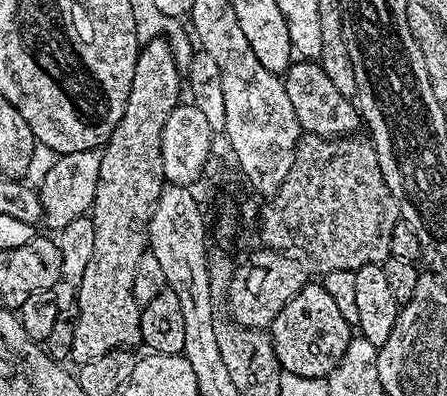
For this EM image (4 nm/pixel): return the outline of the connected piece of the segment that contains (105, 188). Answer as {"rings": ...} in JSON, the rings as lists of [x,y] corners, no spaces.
{"rings":[[[161,38],[142,44],[137,57],[137,69],[133,69],[133,85],[129,89],[125,113],[101,151],[101,173],[97,181],[95,200],[89,212],[89,218],[93,221],[93,257],[85,268],[85,277],[81,277],[77,285],[79,319],[69,358],[75,365],[88,363],[97,357],[105,357],[110,351],[135,349],[140,346],[141,304],[133,297],[133,277],[137,277],[137,265],[143,254],[149,250],[149,225],[165,186],[161,165],[161,137],[165,121],[169,121],[169,115],[181,102],[179,90],[182,87],[184,90],[185,79],[170,42]]]}

